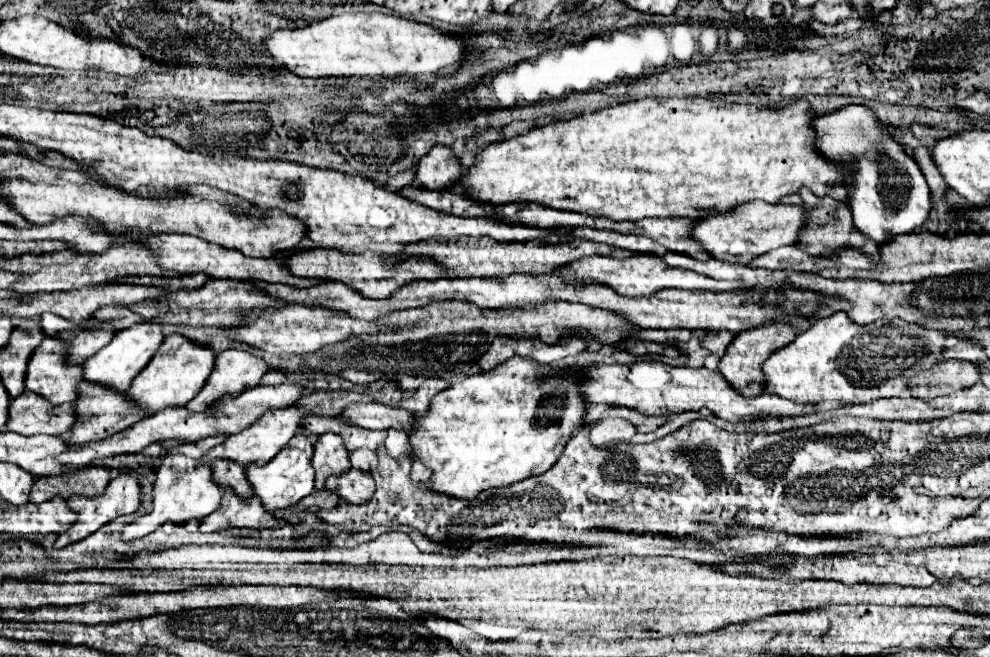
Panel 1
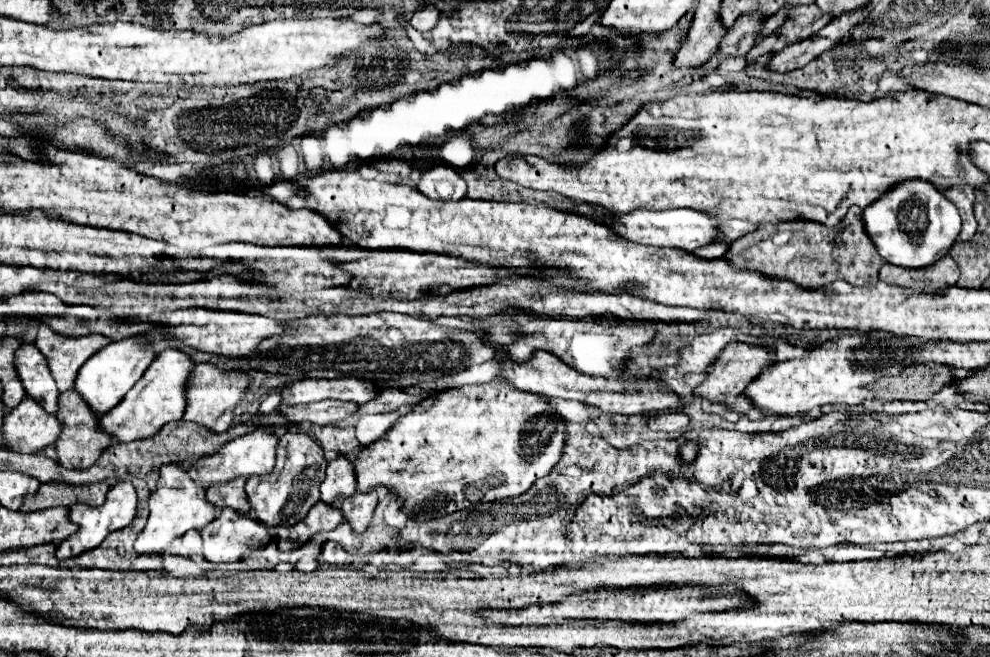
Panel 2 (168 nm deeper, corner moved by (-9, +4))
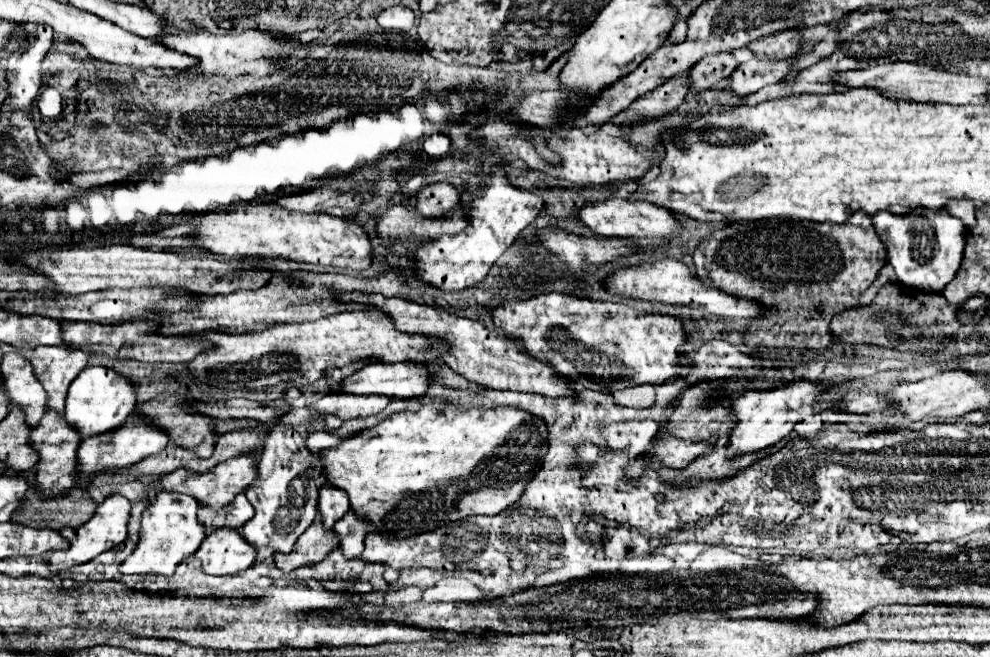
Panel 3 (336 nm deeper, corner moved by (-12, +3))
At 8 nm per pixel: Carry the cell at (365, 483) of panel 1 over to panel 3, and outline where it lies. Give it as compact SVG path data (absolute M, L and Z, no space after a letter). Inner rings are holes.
M347 512L347 514L335 524L333 530L335 530L335 532L339 534L339 538L341 538L339 546L341 546L343 556L349 558L349 560L351 560L351 558L359 558L361 552L363 552L363 540L365 540L365 536L367 536L367 532L369 532L369 524L363 522L363 520L359 520L353 512Z

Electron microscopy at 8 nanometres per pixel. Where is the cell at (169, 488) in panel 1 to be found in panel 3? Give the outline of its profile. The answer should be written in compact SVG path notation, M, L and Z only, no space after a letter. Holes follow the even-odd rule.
M159 492L143 512L139 542L133 554L119 566L121 574L157 574L157 576L173 576L177 564L181 564L187 556L191 556L205 538L205 528L197 520L199 504L183 494L175 492Z

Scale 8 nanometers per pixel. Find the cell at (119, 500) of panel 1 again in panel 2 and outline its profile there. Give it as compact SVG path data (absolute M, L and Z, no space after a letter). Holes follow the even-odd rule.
M118 481L106 495L106 501L102 507L82 507L82 503L70 507L70 521L78 523L80 529L70 535L68 539L64 539L58 547L56 547L56 555L58 559L68 559L68 557L76 557L84 551L90 551L94 547L98 547L108 533L124 529L132 523L132 519L136 517L136 505L138 505L138 495L136 489L130 481Z

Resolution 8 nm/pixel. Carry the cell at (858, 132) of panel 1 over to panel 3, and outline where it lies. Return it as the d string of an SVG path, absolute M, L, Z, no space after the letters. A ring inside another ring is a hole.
M917 210L915 214L897 216L891 212L877 212L873 216L877 234L887 246L887 260L895 268L897 280L909 288L927 294L941 294L953 280L963 258L965 226L947 210ZM923 214L925 216L919 216Z

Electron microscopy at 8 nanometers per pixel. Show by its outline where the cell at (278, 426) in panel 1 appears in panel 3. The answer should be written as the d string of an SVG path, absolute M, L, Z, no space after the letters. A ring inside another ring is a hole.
M241 454L241 456L229 458L229 460L221 462L221 464L217 464L215 468L211 468L209 472L203 472L203 474L195 474L191 470L179 468L175 472L169 472L169 474L161 476L159 482L147 484L145 490L147 490L147 496L155 496L157 492L163 492L163 490L181 492L181 494L193 496L201 506L209 506L213 510L221 510L221 508L229 506L239 492L245 492L255 480L257 480L257 462L249 454Z

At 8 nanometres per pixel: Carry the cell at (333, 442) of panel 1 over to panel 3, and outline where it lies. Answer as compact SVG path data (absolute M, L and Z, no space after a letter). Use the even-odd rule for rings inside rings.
M325 484L319 492L319 514L321 514L321 522L327 530L333 528L333 524L337 520L341 520L341 516L345 516L349 510L349 500L347 494L341 492L339 488L333 488L329 484Z

